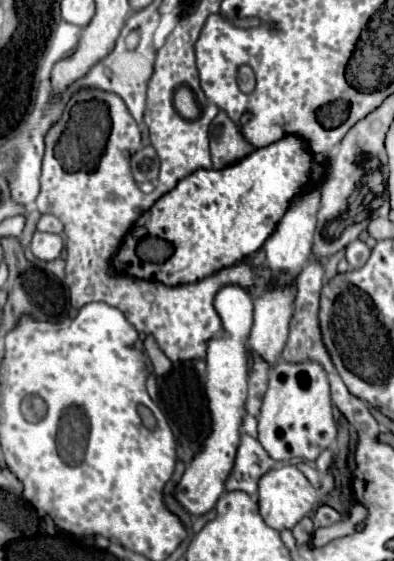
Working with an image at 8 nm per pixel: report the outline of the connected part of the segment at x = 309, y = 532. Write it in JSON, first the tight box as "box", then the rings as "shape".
{"box":[293,516,313,544],"shape":[[[305,516],[295,528],[293,528],[293,536],[297,538],[299,544],[305,544],[305,542],[311,542],[311,536],[313,536],[313,520],[309,516]]]}

